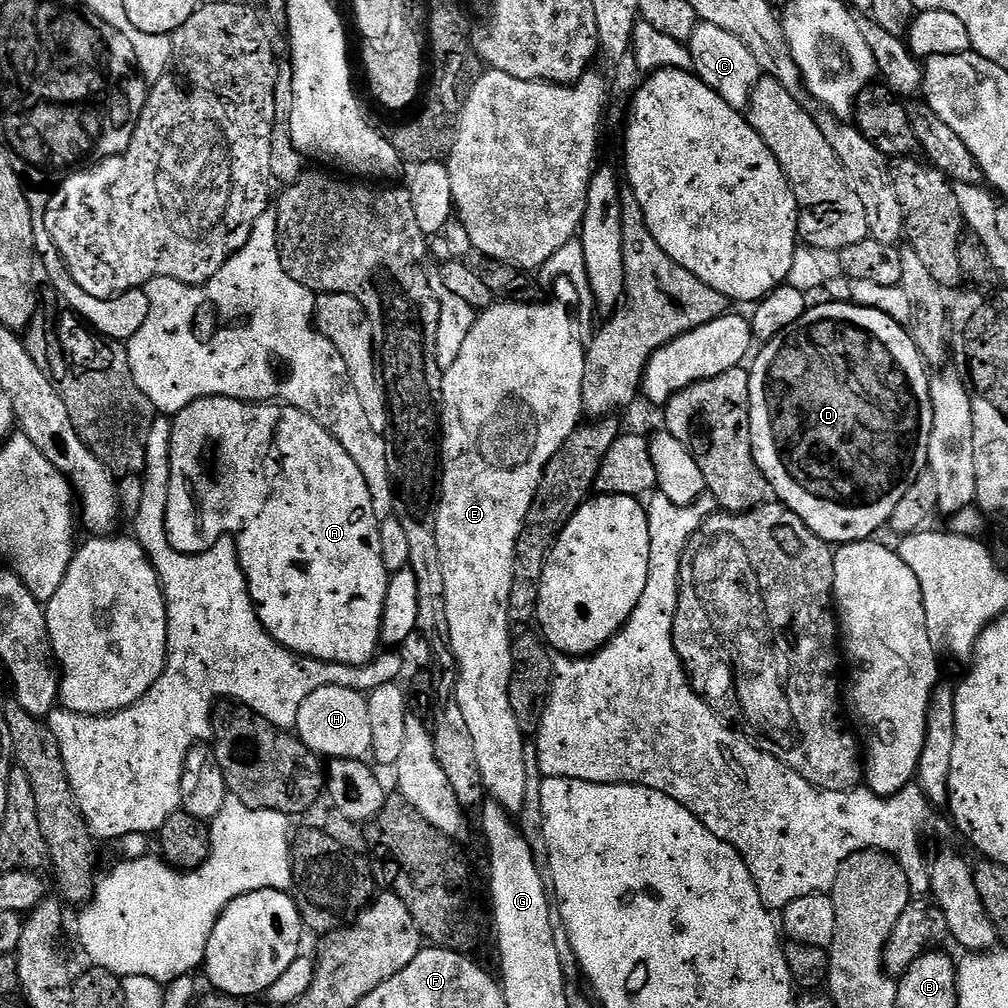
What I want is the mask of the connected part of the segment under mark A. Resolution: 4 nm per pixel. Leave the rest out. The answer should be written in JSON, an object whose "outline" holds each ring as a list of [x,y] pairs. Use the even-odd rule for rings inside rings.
{"outline":[[[211,396],[196,400],[190,406],[183,408],[181,412],[175,413],[170,442],[170,490],[166,514],[168,541],[180,552],[191,553],[192,543],[203,542],[204,528],[212,535],[212,538],[234,536],[236,550],[240,554],[240,565],[244,571],[244,577],[248,579],[248,589],[252,595],[252,601],[256,604],[256,613],[262,626],[283,648],[290,649],[297,656],[320,660],[323,664],[345,664],[355,668],[373,663],[377,655],[376,647],[380,648],[382,644],[380,624],[383,621],[390,577],[386,564],[383,562],[380,527],[381,520],[376,517],[374,502],[370,498],[370,486],[366,486],[366,478],[362,478],[362,470],[354,466],[354,458],[350,458],[350,454],[342,450],[340,443],[302,410],[290,408],[279,402],[250,404],[247,400]]]}

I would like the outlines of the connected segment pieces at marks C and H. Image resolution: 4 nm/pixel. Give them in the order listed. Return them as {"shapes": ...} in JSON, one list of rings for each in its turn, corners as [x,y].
{"shapes":[[[[697,23],[696,29],[687,40],[688,49],[692,55],[692,66],[695,75],[700,77],[710,90],[714,90],[730,106],[741,110],[747,109],[748,103],[752,100],[754,86],[762,75],[760,63],[750,54],[747,46],[734,34],[722,30],[722,26],[713,24]]],[[[342,686],[314,690],[298,710],[294,732],[311,752],[321,758],[364,760],[372,750],[368,697],[363,691]]]]}

